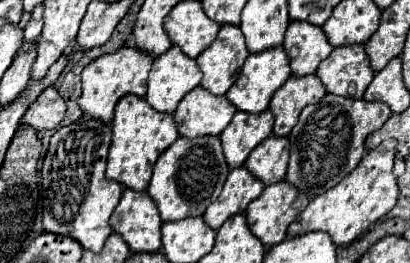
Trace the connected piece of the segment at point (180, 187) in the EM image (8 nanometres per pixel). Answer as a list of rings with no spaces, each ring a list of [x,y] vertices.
[[[180,136],[158,158],[146,192],[156,202],[164,222],[182,220],[188,216],[202,216],[208,204],[212,204],[220,196],[228,172],[230,168],[224,160],[218,136],[198,136],[198,138]]]

